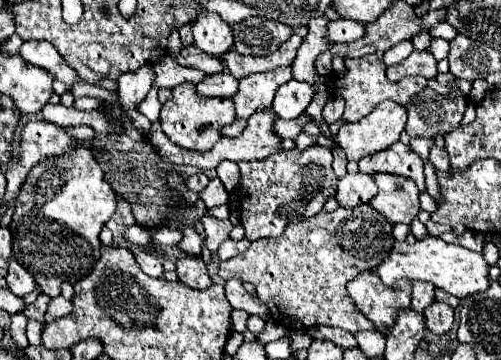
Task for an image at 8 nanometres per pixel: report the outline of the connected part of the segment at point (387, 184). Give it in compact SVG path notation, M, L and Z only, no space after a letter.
M376 174L378 194L370 200L370 204L382 212L392 224L408 220L408 224L418 216L418 188L412 180L398 174Z

